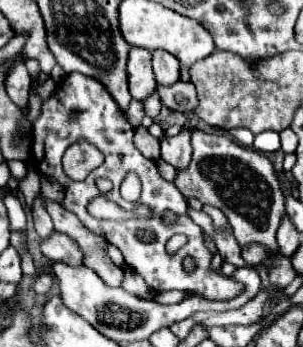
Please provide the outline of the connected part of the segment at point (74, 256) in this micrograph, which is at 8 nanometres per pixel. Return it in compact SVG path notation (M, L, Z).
M53 231L47 239L41 239L41 253L49 261L61 261L67 265L81 265L81 251L67 239L67 235Z

